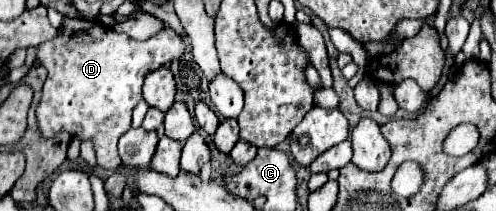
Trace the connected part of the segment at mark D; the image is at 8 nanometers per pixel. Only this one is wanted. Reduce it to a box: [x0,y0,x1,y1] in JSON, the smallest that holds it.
[35,19,187,171]

